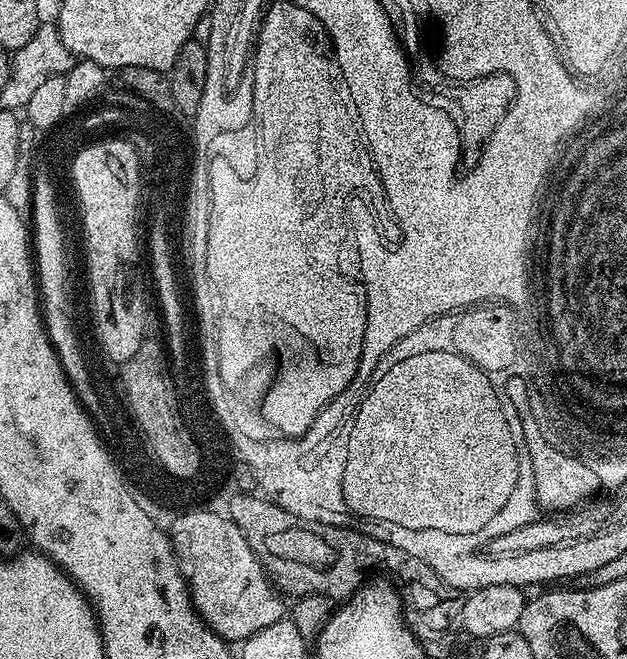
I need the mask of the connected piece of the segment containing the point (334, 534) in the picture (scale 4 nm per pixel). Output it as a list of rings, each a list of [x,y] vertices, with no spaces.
[[[255,494],[256,496],[236,496],[228,504],[226,509],[226,515],[228,519],[233,520],[238,526],[238,530],[242,530],[242,534],[246,538],[246,542],[250,542],[250,550],[254,550],[254,554],[260,560],[260,565],[264,568],[268,574],[268,579],[272,581],[273,585],[281,593],[287,594],[289,597],[295,598],[297,596],[329,596],[333,602],[343,602],[356,591],[357,588],[361,587],[365,583],[366,577],[364,575],[367,572],[376,571],[376,574],[383,574],[391,583],[395,584],[400,593],[400,603],[404,609],[404,623],[408,625],[408,629],[413,632],[416,639],[421,642],[436,642],[441,639],[443,632],[447,630],[451,624],[455,625],[460,619],[460,611],[464,605],[465,593],[459,592],[454,586],[450,586],[446,582],[442,582],[442,578],[438,578],[438,574],[434,574],[434,570],[430,570],[430,566],[425,562],[423,555],[417,554],[415,551],[409,550],[407,547],[398,544],[387,544],[382,542],[378,538],[374,538],[370,534],[365,532],[359,532],[357,528],[339,528],[333,524],[310,524],[307,522],[301,522],[292,515],[291,511],[287,507],[274,504],[271,500],[265,498],[263,495]]]

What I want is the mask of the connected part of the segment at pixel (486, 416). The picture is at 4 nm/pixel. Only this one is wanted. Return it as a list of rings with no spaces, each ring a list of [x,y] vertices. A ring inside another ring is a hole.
[[[416,356],[416,360],[404,360],[400,368],[392,368],[392,372],[388,372],[388,376],[384,376],[384,380],[376,384],[376,392],[365,397],[368,404],[364,404],[364,408],[357,408],[360,420],[356,420],[356,432],[352,432],[352,452],[348,456],[345,476],[345,492],[353,508],[360,509],[360,512],[367,513],[382,523],[396,520],[396,524],[412,524],[412,528],[452,528],[452,532],[470,532],[481,528],[488,517],[504,504],[505,497],[511,494],[516,473],[514,430],[509,417],[507,420],[504,414],[503,401],[492,396],[488,380],[484,380],[484,376],[480,376],[480,372],[472,368],[472,364],[456,360],[456,356]]]

